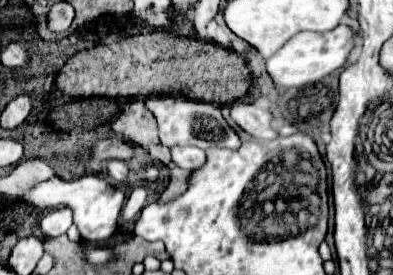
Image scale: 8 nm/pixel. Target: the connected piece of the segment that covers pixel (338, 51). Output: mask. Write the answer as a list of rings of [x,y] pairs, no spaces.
[[[349,23],[337,25],[333,31],[327,33],[313,33],[313,31],[303,31],[289,39],[273,57],[267,59],[267,73],[275,81],[277,87],[307,87],[335,69],[347,65],[351,51],[357,47],[357,37],[359,29],[353,29]]]

